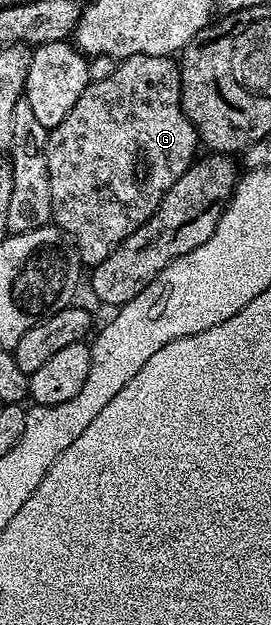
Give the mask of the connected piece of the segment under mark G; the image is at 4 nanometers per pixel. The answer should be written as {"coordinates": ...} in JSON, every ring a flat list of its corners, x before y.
{"coordinates":[[168,55,131,56,118,62,111,77,106,77,103,81,90,82,89,87,83,89,83,97,79,97,71,113,67,113,67,117,63,117,63,121,59,121,59,125,50,130,47,141,47,173,51,177,52,222,65,232,76,247,82,264,102,263,124,239,131,237,131,233,139,229,139,225,143,225,151,218,155,209,159,209,167,189,171,189,171,185,175,185,175,181,179,181,179,177,183,177,183,173,187,173,189,166,198,158,197,147,199,148,197,130,193,127,193,122,185,116,185,110,181,108,181,68,176,58]]}

